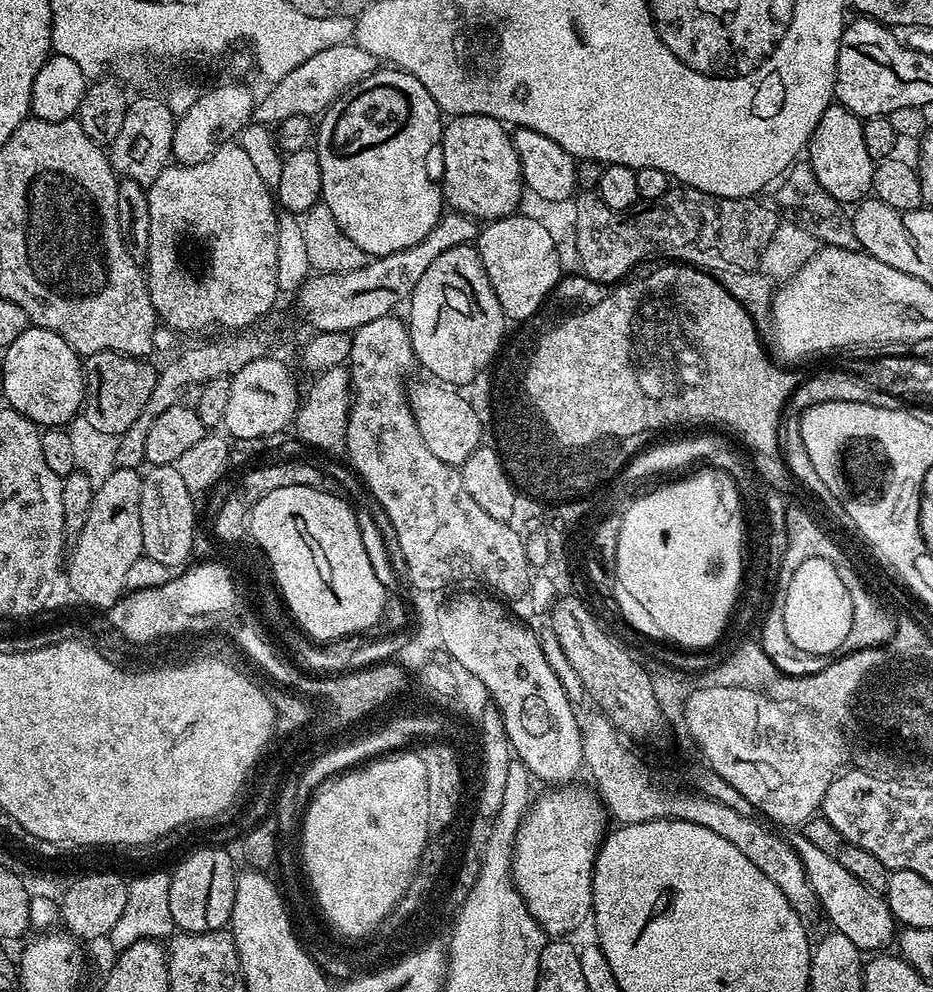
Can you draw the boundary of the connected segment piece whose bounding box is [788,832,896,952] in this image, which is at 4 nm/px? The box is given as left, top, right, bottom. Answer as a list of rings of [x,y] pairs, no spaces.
[[[805,833],[792,835],[788,838],[788,845],[796,854],[811,890],[822,904],[832,924],[830,926],[836,932],[844,934],[862,952],[882,945],[891,935],[895,935],[895,917],[881,895],[869,891],[864,884],[859,883],[841,863],[831,859],[828,852],[813,843]]]

